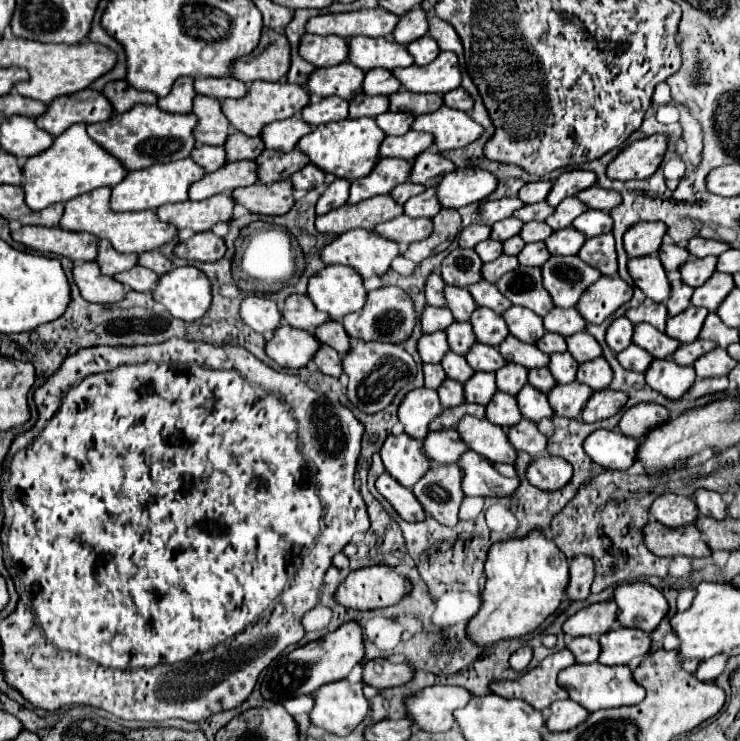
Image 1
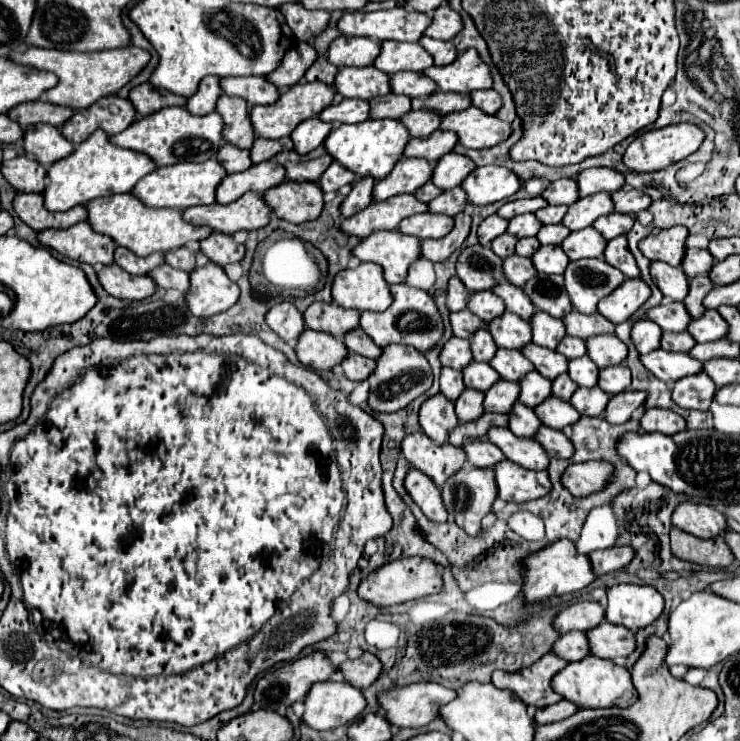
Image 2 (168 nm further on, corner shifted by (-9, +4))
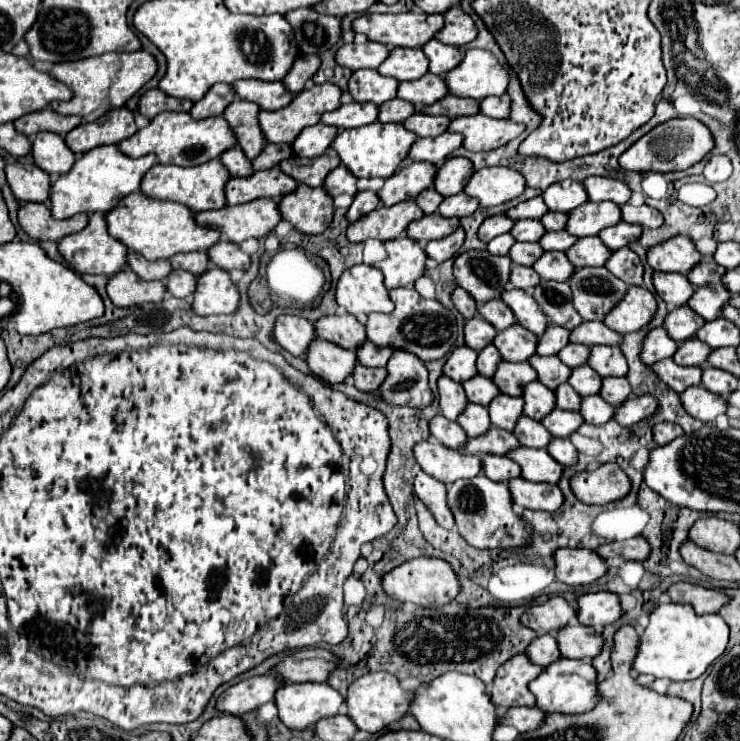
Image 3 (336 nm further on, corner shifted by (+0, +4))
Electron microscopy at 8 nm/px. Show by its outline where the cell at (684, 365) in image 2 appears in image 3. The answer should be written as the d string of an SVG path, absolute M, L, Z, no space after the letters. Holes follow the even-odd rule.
M671 358L669 360L661 360L661 362L653 364L651 368L677 394L685 392L691 386L699 386L701 384L701 368L681 368Z

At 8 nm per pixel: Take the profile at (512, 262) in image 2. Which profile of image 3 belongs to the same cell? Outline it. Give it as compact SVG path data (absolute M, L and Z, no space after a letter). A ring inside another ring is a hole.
M513 266L513 270L511 270L511 284L515 288L527 290L527 288L535 288L539 282L541 282L541 278L537 276L537 272L533 268Z

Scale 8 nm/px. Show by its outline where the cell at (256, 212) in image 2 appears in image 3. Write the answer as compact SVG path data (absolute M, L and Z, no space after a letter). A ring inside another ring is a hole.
M253 200L241 206L225 206L221 210L207 210L197 214L197 222L217 228L223 238L243 242L249 238L267 236L281 222L281 212L275 200Z

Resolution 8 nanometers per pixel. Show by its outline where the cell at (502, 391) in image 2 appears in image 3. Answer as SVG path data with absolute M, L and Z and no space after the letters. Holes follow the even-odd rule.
M497 396L497 400L493 400L493 404L489 404L489 414L493 420L493 426L501 428L501 430L509 430L513 432L517 420L523 414L523 398L511 398L511 396Z

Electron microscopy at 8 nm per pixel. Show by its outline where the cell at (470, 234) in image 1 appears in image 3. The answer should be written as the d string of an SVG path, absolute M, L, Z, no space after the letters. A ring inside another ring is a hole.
M505 214L491 216L491 218L487 218L487 220L481 224L481 228L479 228L479 238L481 238L483 242L491 242L495 236L509 232L509 230L513 228L513 224L515 224L515 222L513 222L509 216L505 216Z

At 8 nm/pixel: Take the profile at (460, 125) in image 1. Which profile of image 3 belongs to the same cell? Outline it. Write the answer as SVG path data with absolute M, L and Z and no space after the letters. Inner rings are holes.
M485 114L455 118L449 124L449 132L463 134L463 146L471 152L489 152L505 146L525 130L525 124L511 120L495 120Z

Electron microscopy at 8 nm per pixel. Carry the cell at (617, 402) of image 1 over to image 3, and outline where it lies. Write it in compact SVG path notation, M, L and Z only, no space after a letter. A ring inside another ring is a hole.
M631 396L621 408L617 408L615 420L621 426L633 426L659 410L659 402L653 396Z

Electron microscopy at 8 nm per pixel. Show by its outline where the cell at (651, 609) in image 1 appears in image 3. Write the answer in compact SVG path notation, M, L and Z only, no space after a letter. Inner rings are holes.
M587 592L577 598L577 620L583 626L607 626L619 620L623 614L617 594L611 592Z

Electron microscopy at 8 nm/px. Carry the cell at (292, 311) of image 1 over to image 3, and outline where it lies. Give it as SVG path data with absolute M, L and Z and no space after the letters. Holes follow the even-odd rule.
M353 314L325 316L315 322L317 338L333 342L345 350L357 350L367 340L365 326Z

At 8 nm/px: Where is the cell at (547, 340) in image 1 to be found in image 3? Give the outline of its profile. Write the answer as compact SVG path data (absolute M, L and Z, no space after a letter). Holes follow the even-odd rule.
M569 344L557 356L561 358L563 364L567 364L573 370L573 368L585 366L589 360L589 354L591 354L591 348L585 348L583 344Z

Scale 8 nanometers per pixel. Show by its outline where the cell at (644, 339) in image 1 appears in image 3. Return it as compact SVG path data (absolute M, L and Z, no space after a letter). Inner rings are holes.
M689 340L689 344L679 344L679 350L675 352L673 360L679 366L707 366L707 358L711 354L711 348L701 340Z

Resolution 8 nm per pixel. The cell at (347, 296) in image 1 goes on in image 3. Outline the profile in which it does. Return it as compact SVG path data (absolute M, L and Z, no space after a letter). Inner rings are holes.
M367 264L353 266L339 278L337 304L353 316L367 316L371 312L389 314L395 308L383 284L381 270Z

